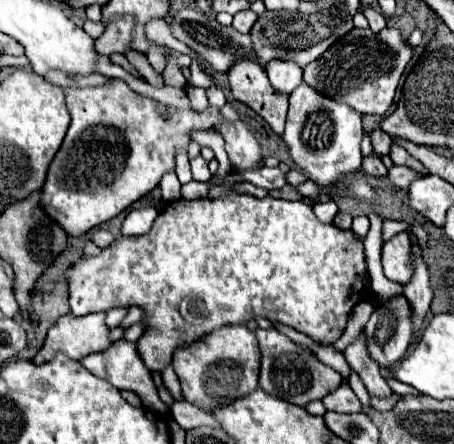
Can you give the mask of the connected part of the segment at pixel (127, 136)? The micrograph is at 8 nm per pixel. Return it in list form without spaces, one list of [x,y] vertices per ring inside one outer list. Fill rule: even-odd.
[[[112,78],[104,84],[64,88],[72,122],[50,164],[42,188],[42,206],[70,236],[86,234],[90,228],[118,216],[130,204],[154,190],[160,184],[160,178],[176,168],[176,152],[190,146],[190,132],[194,128],[222,134],[234,172],[242,174],[254,170],[262,162],[260,142],[250,132],[248,124],[242,120],[224,120],[216,106],[208,106],[202,112],[172,108],[136,94],[124,80]],[[160,106],[166,108],[168,116],[160,114]]]

